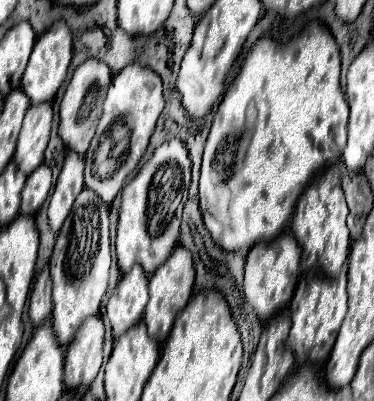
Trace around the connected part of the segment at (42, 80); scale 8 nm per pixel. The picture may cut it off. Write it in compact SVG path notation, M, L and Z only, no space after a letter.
M60 20L60 24L54 24L48 32L44 32L44 36L40 36L36 40L28 68L24 72L22 90L28 94L32 104L42 104L42 102L54 100L56 92L60 90L60 86L66 80L70 60L72 60L72 34L70 34L68 26L64 24L64 20Z

